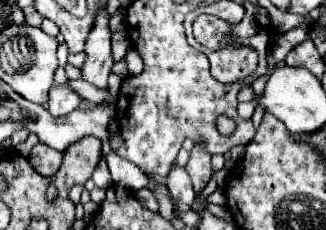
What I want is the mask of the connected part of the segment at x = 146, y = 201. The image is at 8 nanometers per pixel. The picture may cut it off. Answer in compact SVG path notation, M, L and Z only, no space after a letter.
M140 189L134 195L136 195L136 199L140 201L142 207L146 207L150 211L156 211L156 197L154 197L154 193L150 189Z

